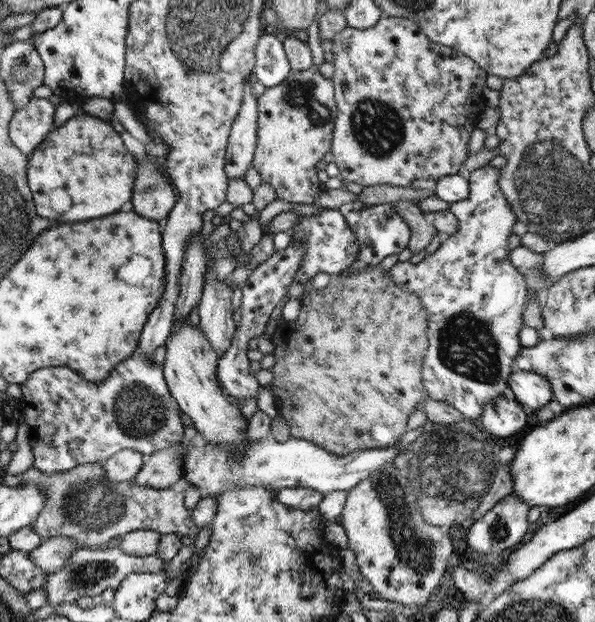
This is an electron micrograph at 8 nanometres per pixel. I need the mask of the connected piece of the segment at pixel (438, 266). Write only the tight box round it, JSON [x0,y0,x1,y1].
[390,164,528,422]

